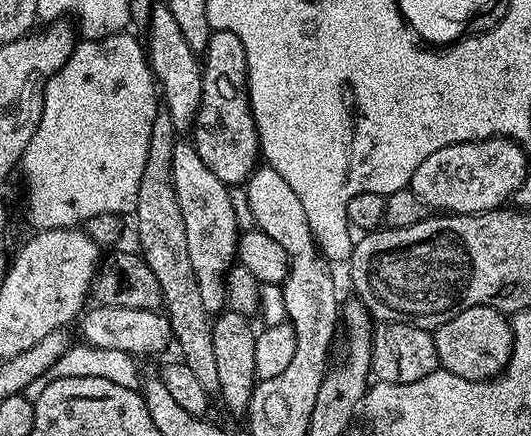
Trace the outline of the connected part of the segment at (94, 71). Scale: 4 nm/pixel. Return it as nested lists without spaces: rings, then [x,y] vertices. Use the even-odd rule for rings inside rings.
[[[129,32],[80,40],[71,58],[47,81],[41,123],[37,123],[37,131],[33,131],[21,162],[23,181],[27,184],[27,221],[32,230],[74,229],[95,215],[135,212],[150,132],[161,97],[147,63],[144,42]]]

